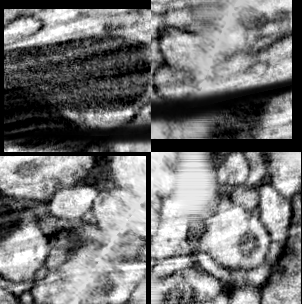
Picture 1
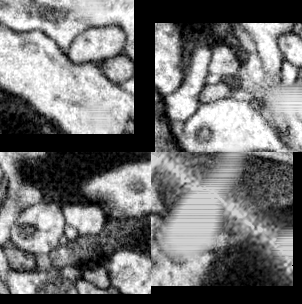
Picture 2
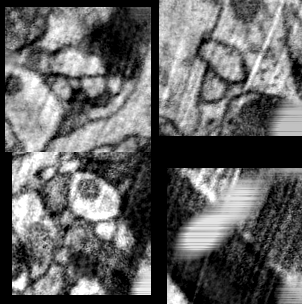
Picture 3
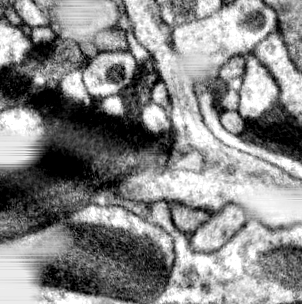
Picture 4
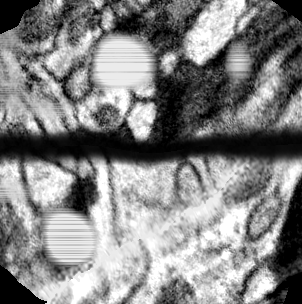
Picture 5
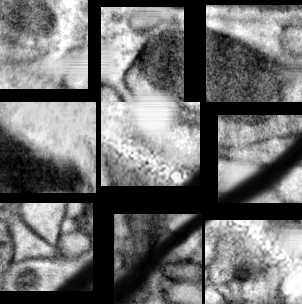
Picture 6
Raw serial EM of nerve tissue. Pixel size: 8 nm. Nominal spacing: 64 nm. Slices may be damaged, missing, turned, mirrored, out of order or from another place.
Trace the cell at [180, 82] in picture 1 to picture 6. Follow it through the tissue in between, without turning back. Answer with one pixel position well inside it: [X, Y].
[106, 99]

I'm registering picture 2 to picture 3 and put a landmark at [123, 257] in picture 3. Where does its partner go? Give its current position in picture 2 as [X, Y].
[103, 226]

